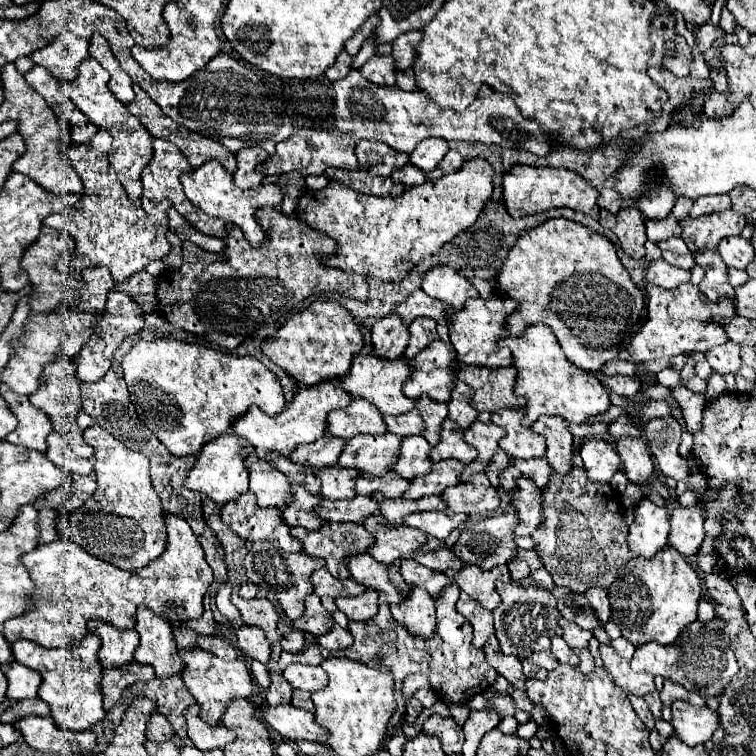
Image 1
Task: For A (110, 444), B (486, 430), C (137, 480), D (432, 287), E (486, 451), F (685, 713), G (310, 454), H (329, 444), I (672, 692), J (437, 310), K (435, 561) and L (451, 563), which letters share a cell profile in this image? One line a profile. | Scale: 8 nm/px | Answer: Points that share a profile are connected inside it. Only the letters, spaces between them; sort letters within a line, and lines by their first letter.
A C
B E
D
F
G H
I
J
K L

